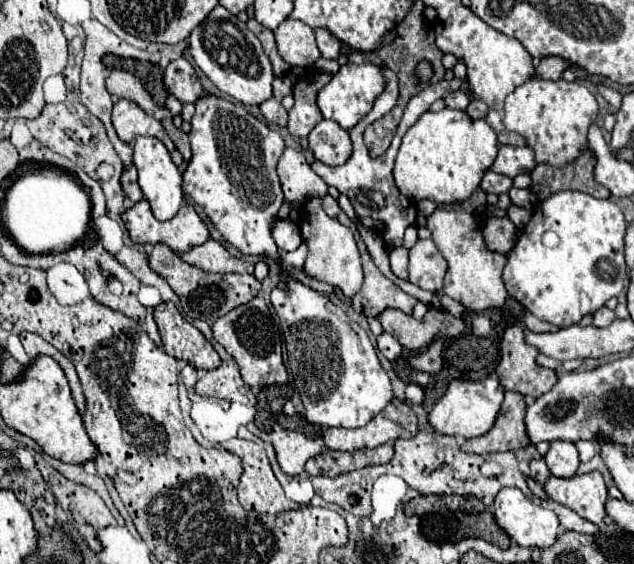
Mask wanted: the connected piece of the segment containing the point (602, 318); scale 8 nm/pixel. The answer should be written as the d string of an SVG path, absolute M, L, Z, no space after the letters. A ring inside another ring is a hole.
M602 306L600 310L596 310L594 312L594 320L592 320L592 326L596 326L596 328L606 328L606 326L610 326L612 324L612 320L614 320L616 316L614 316L614 312L612 310L608 310L606 306Z

